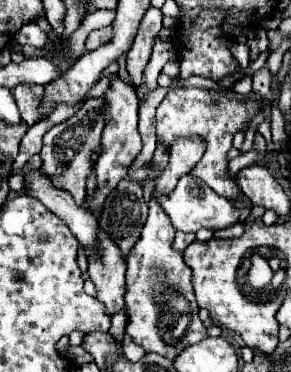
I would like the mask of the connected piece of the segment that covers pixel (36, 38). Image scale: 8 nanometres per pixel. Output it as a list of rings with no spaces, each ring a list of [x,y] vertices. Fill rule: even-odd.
[[[28,23],[28,25],[24,25],[24,27],[16,33],[16,41],[18,41],[18,43],[20,43],[20,39],[28,39],[30,45],[42,47],[42,45],[46,43],[44,39],[48,39],[48,35],[46,35],[36,23]]]

